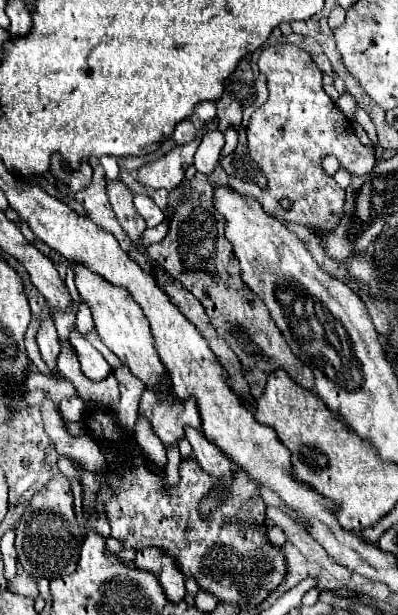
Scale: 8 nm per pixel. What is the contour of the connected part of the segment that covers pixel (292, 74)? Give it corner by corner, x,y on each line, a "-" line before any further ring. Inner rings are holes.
274,44
262,50
258,60
260,72
268,78
268,100
252,114
248,126
250,158
266,176
266,190
256,184
246,184
229,176
232,190
246,198
256,198
266,214
284,222
296,222
306,228
332,230
344,216
346,192
340,190
334,178
324,174
320,162
324,156
334,154
340,164
354,176
366,176
374,170
374,148
364,146
350,122
342,116
338,106
326,96
322,88
322,72
312,62
310,54
292,44
-
290,198
292,210
282,210
278,200

